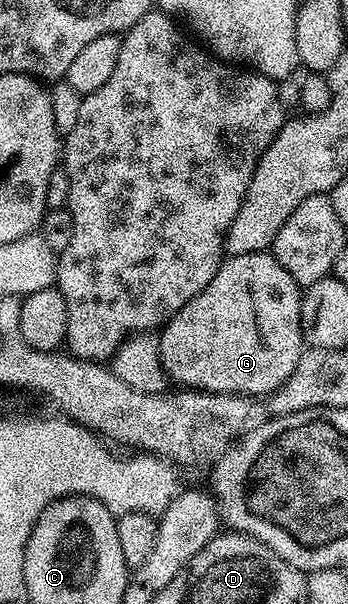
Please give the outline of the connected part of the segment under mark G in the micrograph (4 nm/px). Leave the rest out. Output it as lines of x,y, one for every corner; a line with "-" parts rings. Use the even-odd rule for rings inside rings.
270,252
228,256
217,275
162,326
159,337
164,368
183,383
224,395
270,395
287,382
301,359
305,342
299,322
301,287

